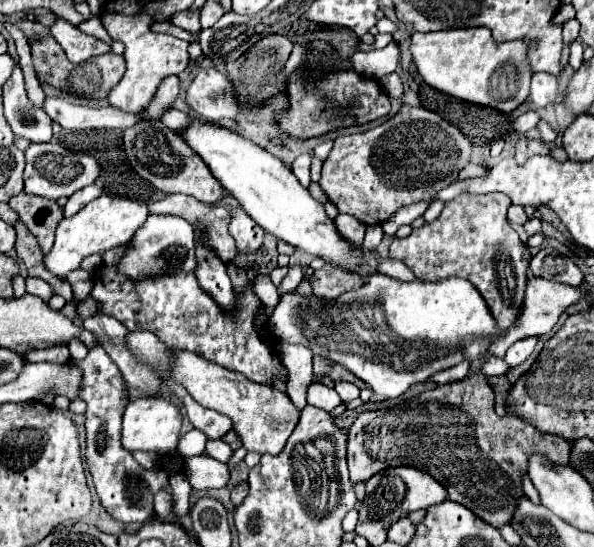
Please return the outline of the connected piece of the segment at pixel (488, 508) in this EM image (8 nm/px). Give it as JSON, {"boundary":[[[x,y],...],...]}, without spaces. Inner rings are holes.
{"boundary":[[[481,372],[473,376],[437,386],[433,390],[421,392],[415,396],[411,406],[397,406],[377,412],[363,412],[349,426],[349,442],[347,442],[347,466],[351,474],[351,482],[367,482],[373,474],[389,468],[389,466],[413,466],[431,474],[439,484],[443,484],[449,492],[449,500],[463,504],[473,510],[487,524],[501,528],[511,524],[513,514],[517,510],[517,502],[523,494],[523,476],[527,474],[527,462],[531,454],[541,454],[555,464],[565,466],[569,462],[569,442],[555,434],[543,434],[525,420],[505,414],[495,414],[495,398],[493,390],[487,384],[487,378]]]}

